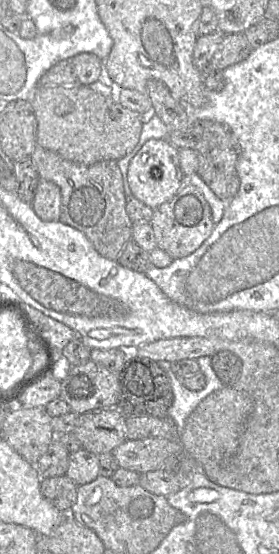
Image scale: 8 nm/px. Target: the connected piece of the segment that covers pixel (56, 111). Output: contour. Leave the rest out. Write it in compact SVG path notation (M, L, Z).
M79 83L38 86L31 102L37 120L37 144L82 165L125 157L138 143L145 118L123 107L115 97L105 97Z

